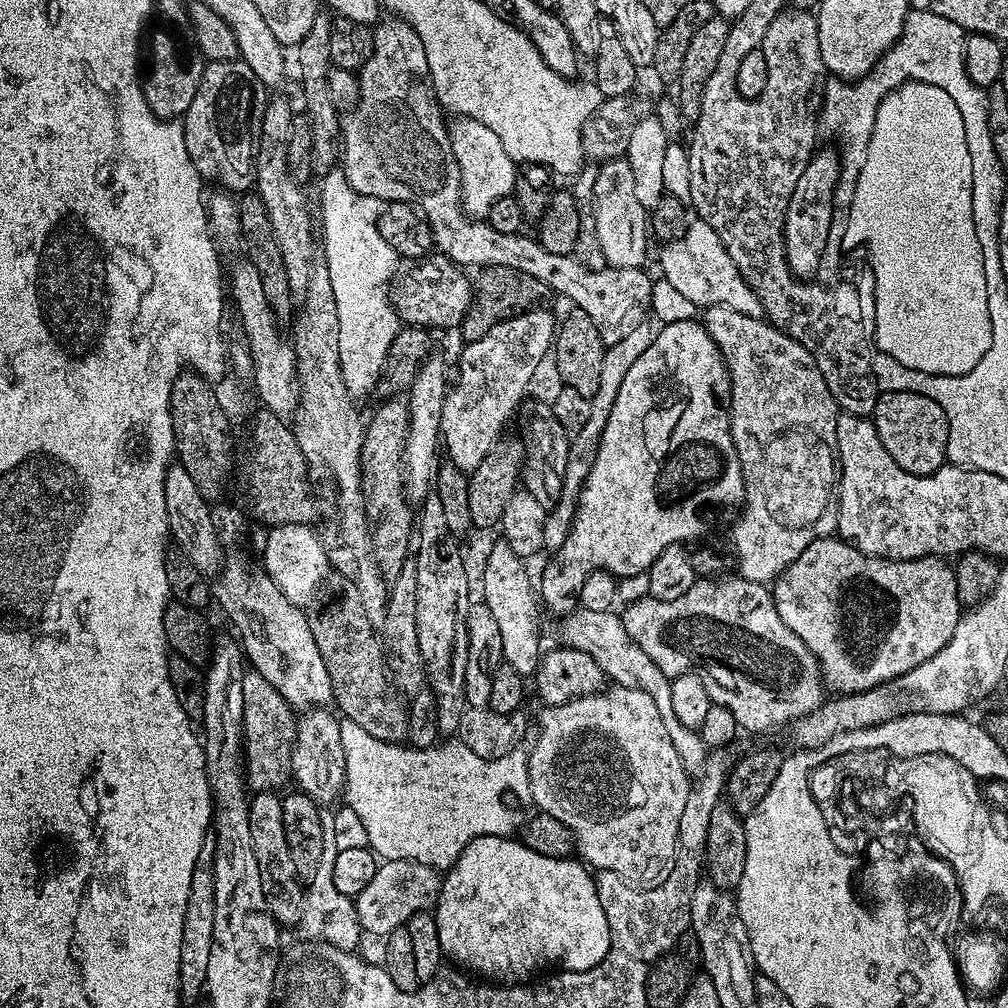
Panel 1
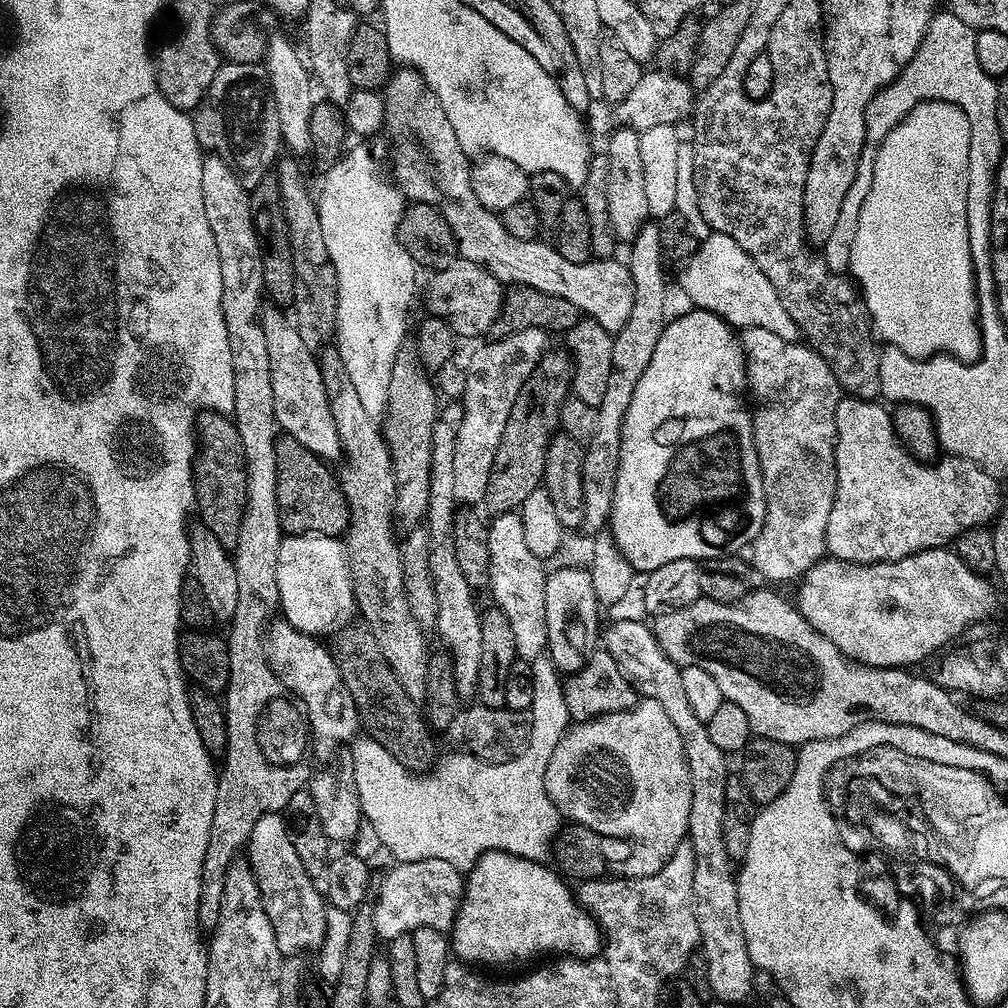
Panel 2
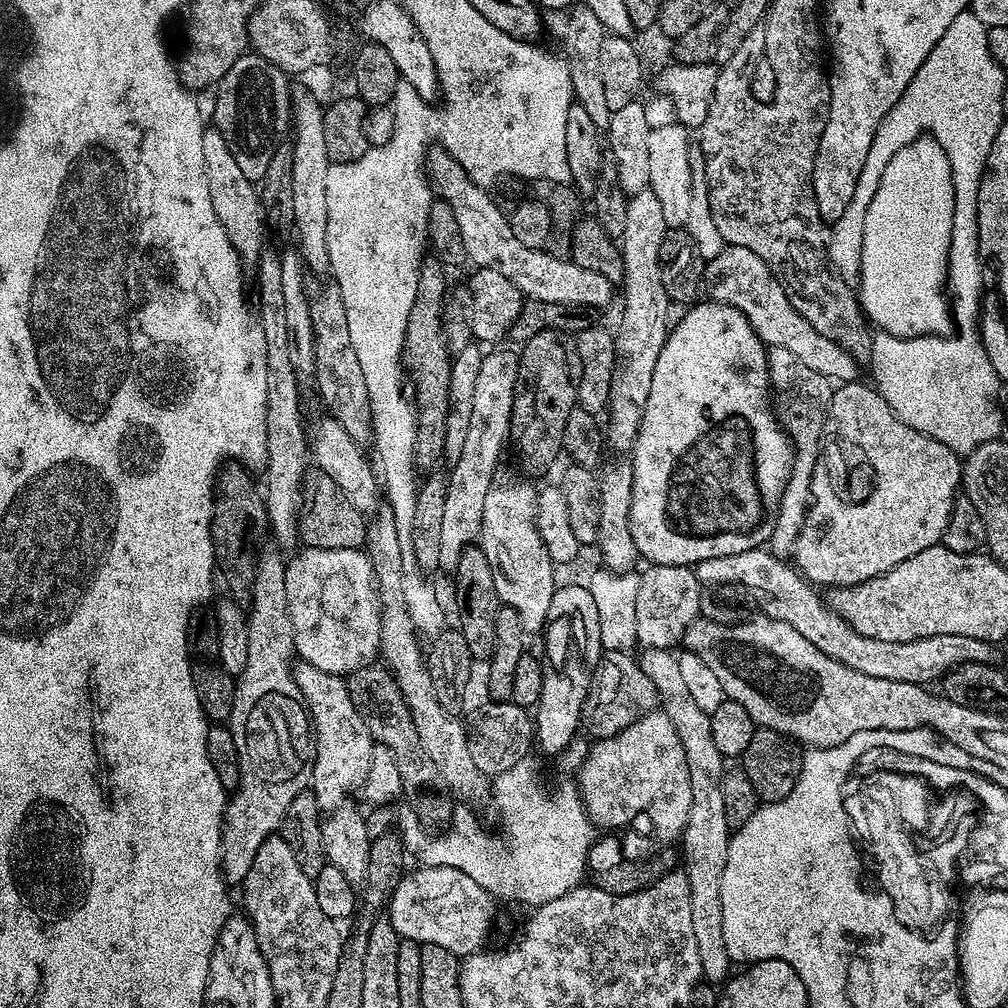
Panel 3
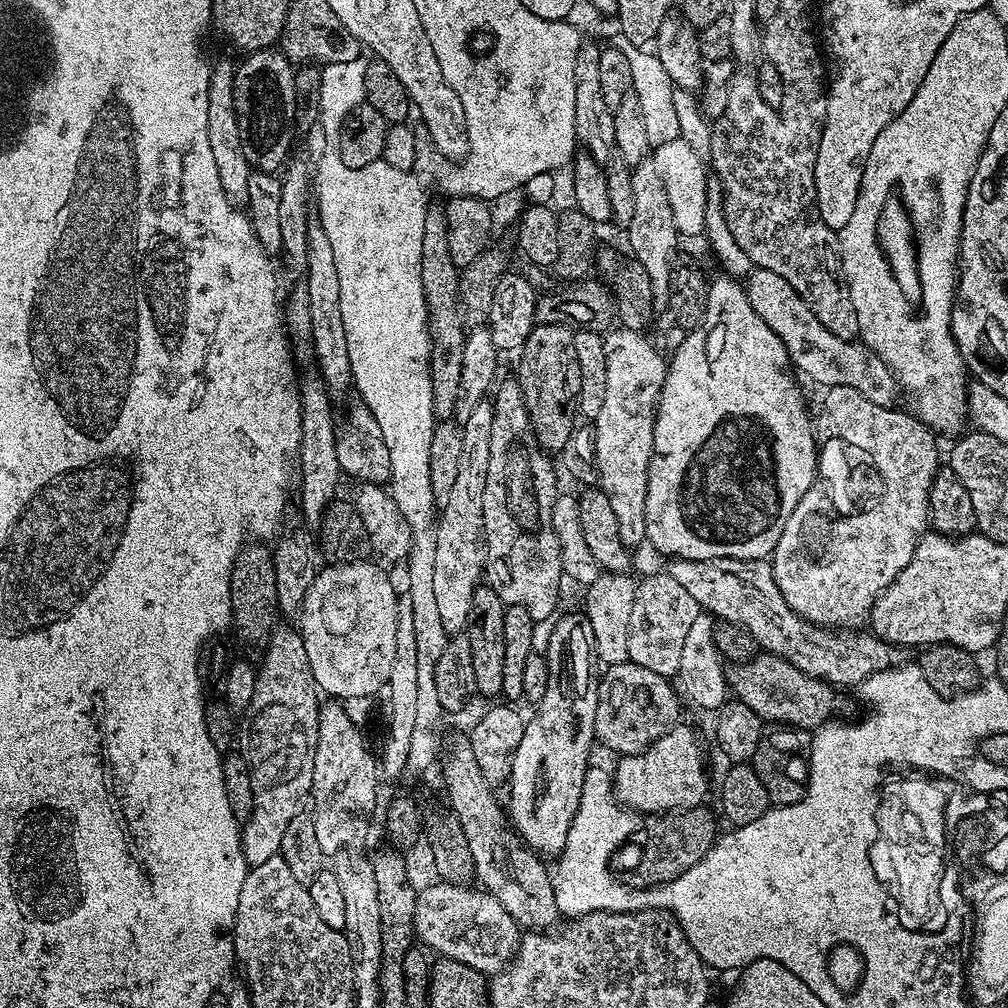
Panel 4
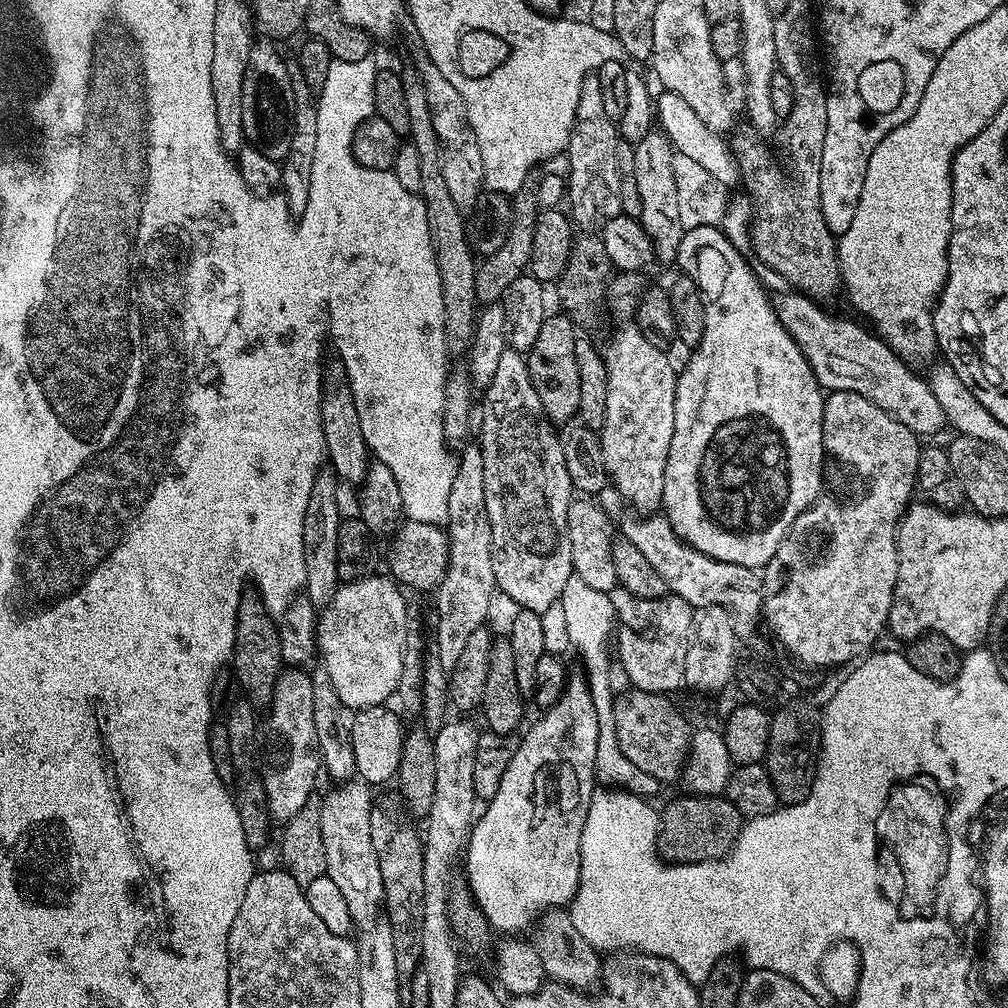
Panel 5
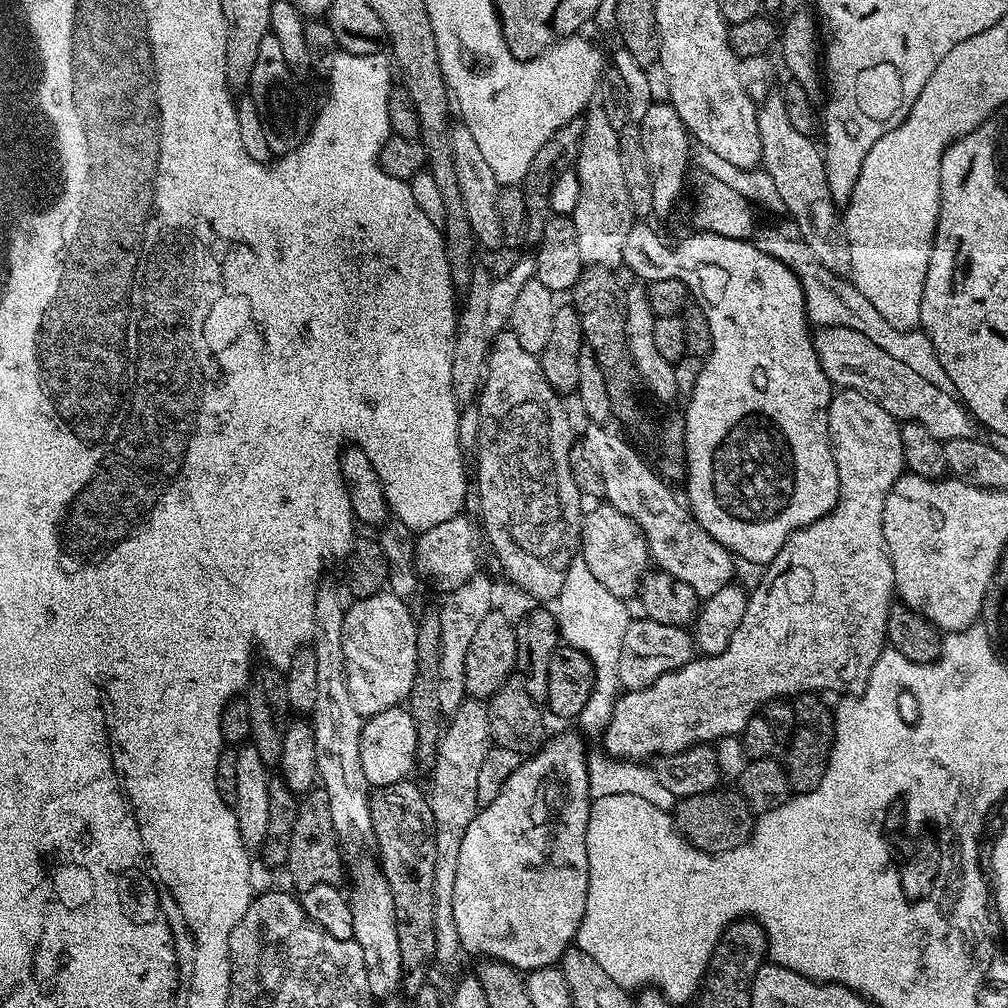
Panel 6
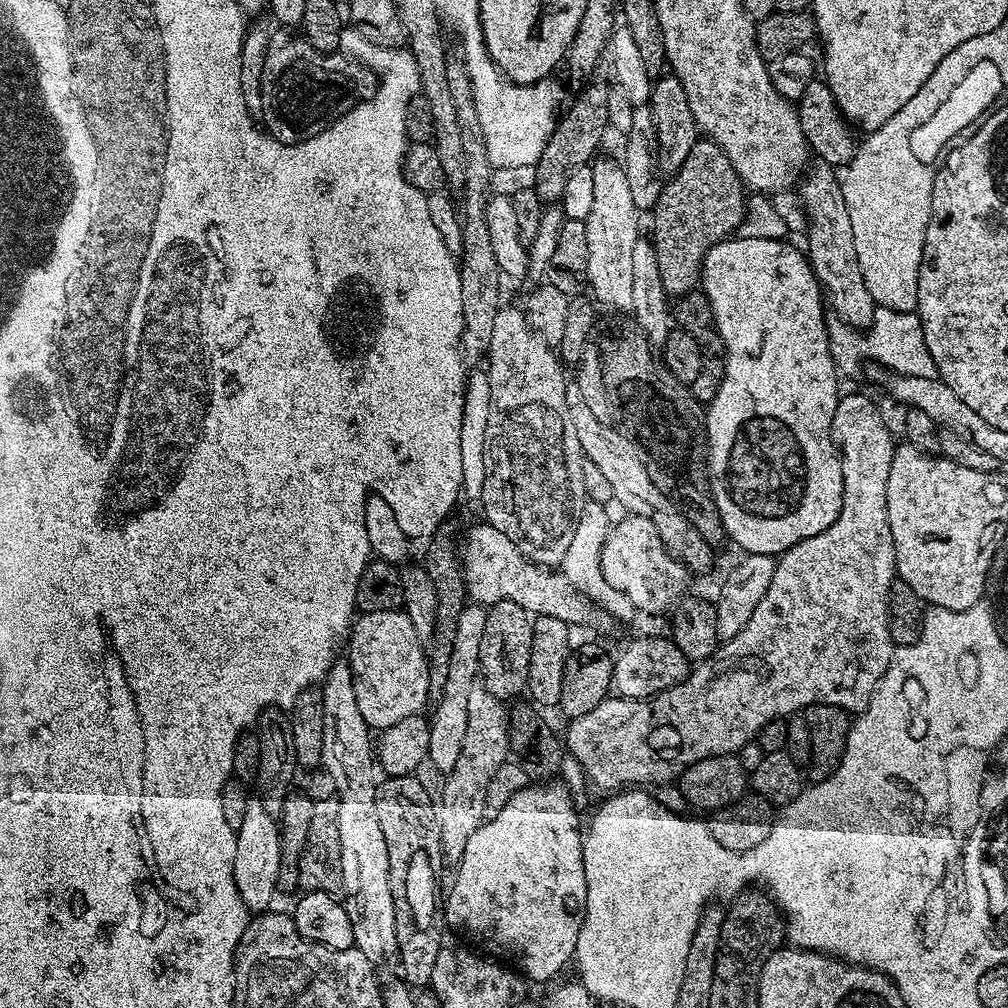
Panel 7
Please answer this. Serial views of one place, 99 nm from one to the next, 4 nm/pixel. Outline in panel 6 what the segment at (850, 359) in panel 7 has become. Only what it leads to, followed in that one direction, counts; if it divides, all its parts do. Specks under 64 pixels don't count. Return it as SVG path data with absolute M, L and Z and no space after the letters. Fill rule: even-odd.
M790 218L773 220L776 221L770 223L760 236L758 234L754 242L763 253L778 258L784 265L794 270L803 287L804 309L807 311L809 323L815 327L858 330L859 333L866 334L870 342L874 342L876 346L885 350L890 357L905 363L914 371L914 374L921 375L926 382L936 386L936 380L932 380L932 376L940 376L936 368L942 368L942 364L938 360L929 336L918 328L903 329L891 326L890 322L878 313L878 310L863 297L862 292L854 287L849 279L827 269L815 257L814 250L807 245L797 223ZM932 364L936 364L936 368L932 368Z

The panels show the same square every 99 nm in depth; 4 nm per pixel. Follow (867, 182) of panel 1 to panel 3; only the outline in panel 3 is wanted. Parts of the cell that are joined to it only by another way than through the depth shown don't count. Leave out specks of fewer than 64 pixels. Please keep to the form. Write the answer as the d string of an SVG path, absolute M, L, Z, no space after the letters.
M925 134L919 136L912 144L907 144L886 166L886 171L882 174L882 182L878 182L878 191L874 194L874 199L870 201L870 210L866 210L866 226L862 226L862 258L860 259L860 279L858 281L858 299L860 306L864 310L864 315L879 331L886 334L894 334L903 340L918 338L919 336L937 336L947 340L960 339L963 335L963 327L959 324L959 315L954 314L952 301L948 286L948 255L950 254L950 242L952 241L952 227L954 226L954 186L952 185L952 167L950 158L946 150L938 141Z

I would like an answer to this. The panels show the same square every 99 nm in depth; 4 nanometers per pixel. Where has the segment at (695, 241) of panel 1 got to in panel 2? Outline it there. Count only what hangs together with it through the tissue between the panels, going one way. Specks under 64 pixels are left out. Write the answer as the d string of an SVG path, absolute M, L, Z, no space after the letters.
M712 232L697 243L684 262L678 283L682 290L686 290L694 308L718 314L736 330L761 328L770 330L770 334L778 334L778 338L801 339L796 323L790 314L786 314L786 306L782 306L782 300L778 298L770 278L758 270L754 258L750 258L750 254L746 254L746 250L742 250L734 238L721 232Z

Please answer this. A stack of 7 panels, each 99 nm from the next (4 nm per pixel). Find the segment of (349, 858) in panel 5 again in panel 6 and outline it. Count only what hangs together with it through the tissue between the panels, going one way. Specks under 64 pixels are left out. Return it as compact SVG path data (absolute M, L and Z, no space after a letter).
M364 860L356 869L351 869L352 892L350 903L354 920L352 939L362 946L362 959L366 962L366 978L370 982L373 997L392 996L400 988L400 979L405 979L402 970L402 950L398 946L398 926L394 918L394 898L384 873Z

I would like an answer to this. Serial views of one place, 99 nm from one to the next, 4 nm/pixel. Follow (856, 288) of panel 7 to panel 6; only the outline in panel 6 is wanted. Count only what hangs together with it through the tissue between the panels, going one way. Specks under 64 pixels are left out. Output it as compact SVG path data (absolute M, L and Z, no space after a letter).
M770 94L765 100L759 101L756 117L758 118L758 138L762 138L760 164L764 171L770 174L770 178L774 178L774 186L778 186L778 195L784 203L784 212L798 224L807 245L814 250L815 257L827 269L839 274L847 273L850 269L850 242L844 233L841 213L832 200L830 186L826 186L826 166L821 145L817 141L815 144L809 133L794 130L790 117L786 115L783 95Z

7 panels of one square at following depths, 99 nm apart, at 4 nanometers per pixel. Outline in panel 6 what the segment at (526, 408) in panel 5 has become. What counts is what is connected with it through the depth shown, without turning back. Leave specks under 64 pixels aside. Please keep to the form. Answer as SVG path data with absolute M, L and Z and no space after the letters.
M510 330L495 333L478 393L479 519L483 535L487 543L492 543L492 552L500 559L505 574L540 602L559 597L578 548L582 519L582 497L570 470L572 420L560 400L561 393L546 382L538 357L522 350Z

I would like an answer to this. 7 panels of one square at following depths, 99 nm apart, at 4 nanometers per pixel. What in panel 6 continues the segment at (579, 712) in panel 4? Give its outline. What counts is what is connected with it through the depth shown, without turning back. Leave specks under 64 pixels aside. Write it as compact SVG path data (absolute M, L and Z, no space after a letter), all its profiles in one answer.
M560 732L557 736L551 736L549 735L535 752L521 759L518 770L514 770L510 778L506 778L498 798L494 798L494 802L483 805L470 822L470 826L466 826L466 834L462 838L462 850L458 850L458 874L454 878L454 926L458 926L461 949L465 953L477 952L475 955L480 958L500 960L524 974L555 965L560 957L573 947L576 932L586 914L586 894L588 893L586 834L588 815L592 806L588 794L588 757L583 744L585 741L572 732Z

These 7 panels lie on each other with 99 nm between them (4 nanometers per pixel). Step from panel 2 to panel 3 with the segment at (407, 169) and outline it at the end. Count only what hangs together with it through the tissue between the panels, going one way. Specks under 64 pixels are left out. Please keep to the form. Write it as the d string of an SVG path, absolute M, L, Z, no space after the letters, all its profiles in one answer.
M432 146L426 157L426 175L439 199L447 200L454 218L458 221L458 231L462 234L462 246L466 246L468 260L476 268L493 268L510 278L514 286L530 300L574 304L578 308L593 310L604 308L612 300L614 285L594 270L582 270L571 258L559 260L551 251L543 248L522 246L510 230L506 212L492 201L487 187L480 187L468 179L466 170L443 146Z

